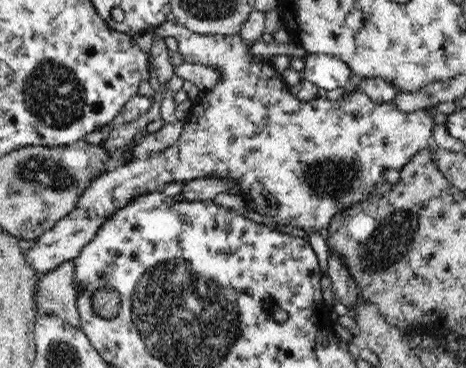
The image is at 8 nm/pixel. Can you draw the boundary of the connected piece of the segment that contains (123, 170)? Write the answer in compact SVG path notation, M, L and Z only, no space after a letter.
M172 21L153 26L152 32L154 37L163 39L175 37L185 63L214 66L220 72L220 79L211 90L198 96L195 101L197 110L191 110L181 136L173 146L152 154L148 159L125 161L114 170L95 178L67 218L61 219L35 240L35 245L26 254L25 262L39 277L63 262L74 261L80 256L102 224L121 207L131 204L133 198L159 191L173 181L187 183L203 178L232 180L234 183L224 190L226 194L243 194L250 210L275 218L281 222L281 226L291 226L295 230L328 228L331 219L339 212L372 198L376 188L384 184L386 178L383 171L386 168L400 170L433 141L434 116L437 112L434 107L430 108L430 112L400 112L390 103L377 104L367 93L357 90L344 94L337 101L318 96L301 101L289 90L290 86L285 83L274 60L255 55L253 45L237 34L201 35Z

